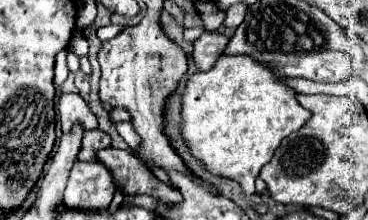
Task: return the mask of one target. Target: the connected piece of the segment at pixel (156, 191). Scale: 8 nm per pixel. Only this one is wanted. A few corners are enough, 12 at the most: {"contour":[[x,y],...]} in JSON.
{"contour":[[98,149],[126,195],[146,193],[178,203],[178,189],[162,183],[136,155]]}

